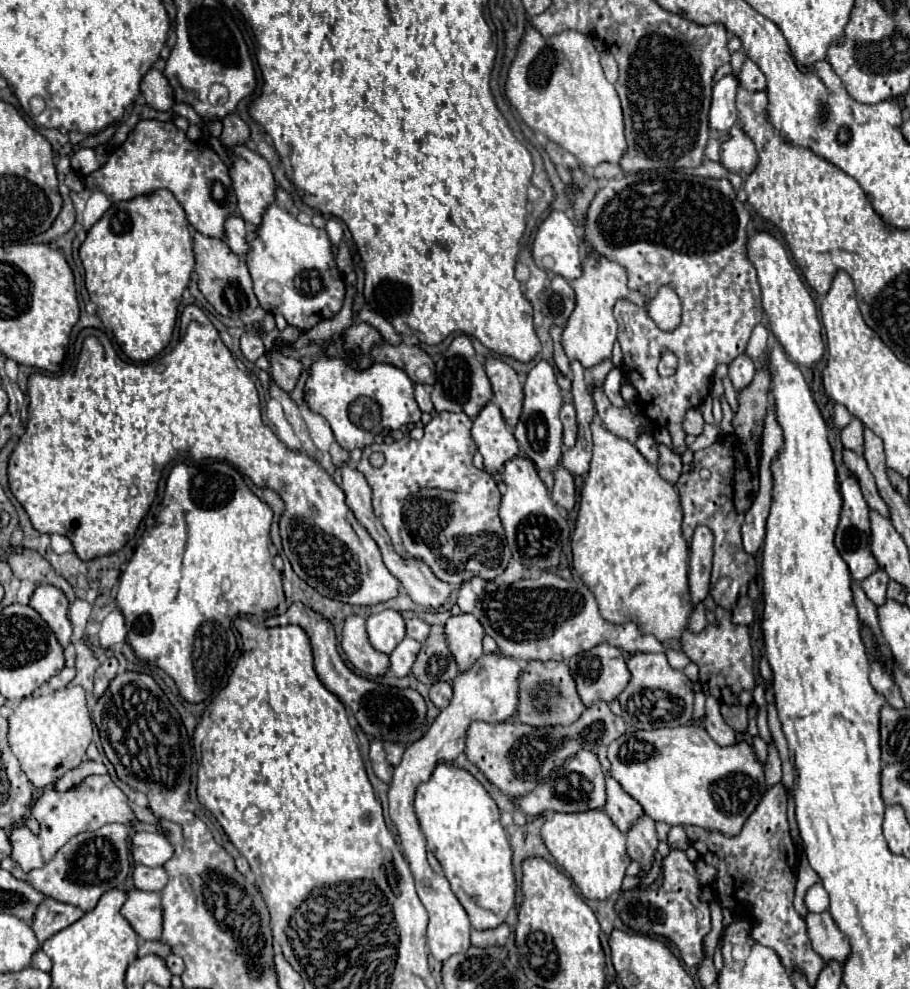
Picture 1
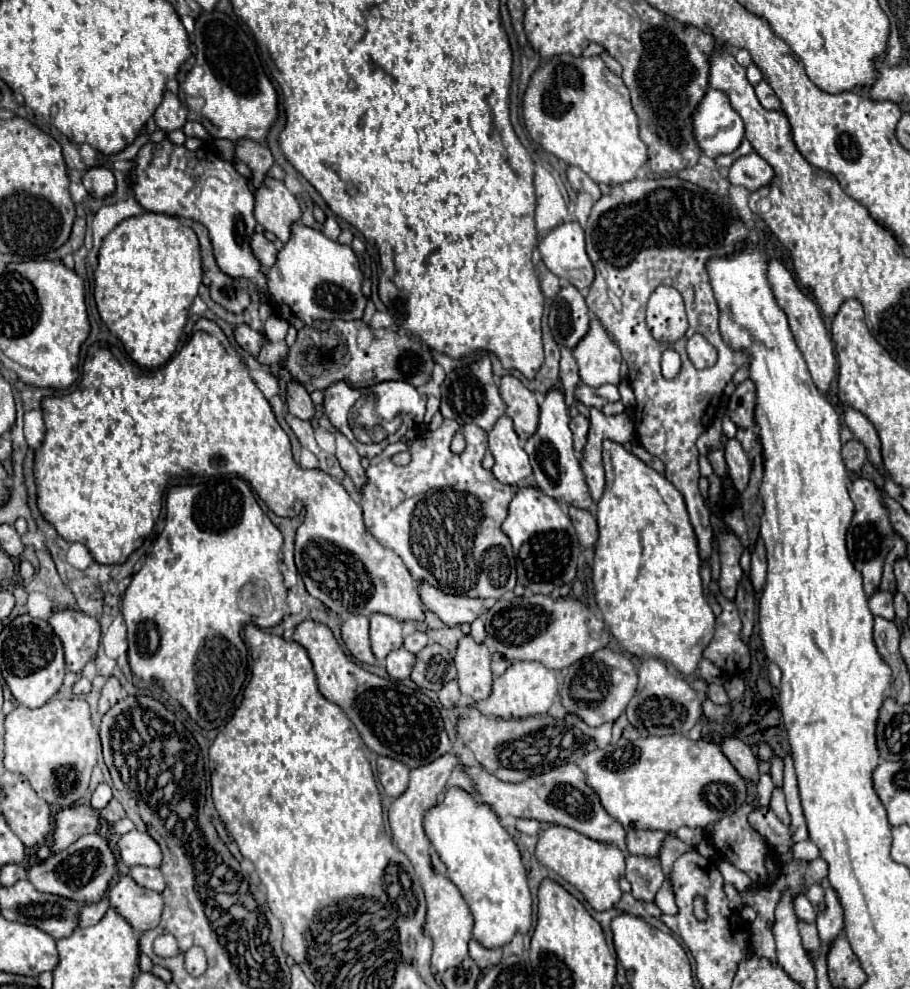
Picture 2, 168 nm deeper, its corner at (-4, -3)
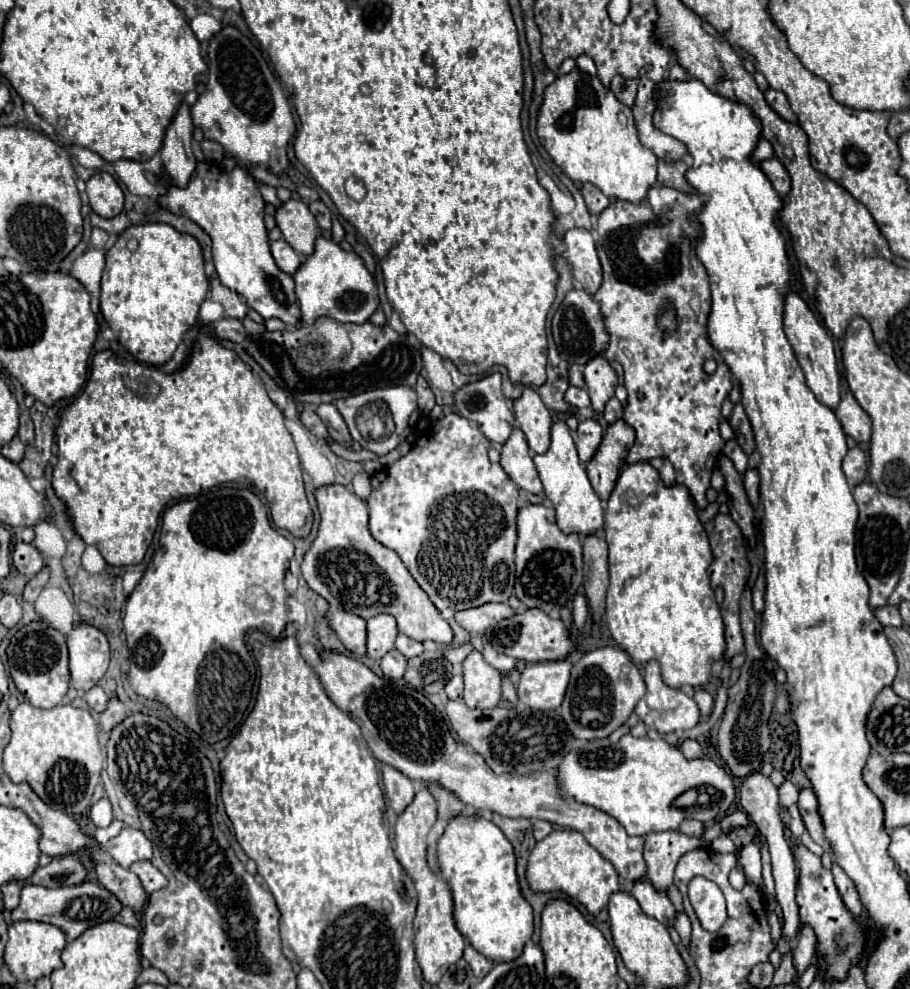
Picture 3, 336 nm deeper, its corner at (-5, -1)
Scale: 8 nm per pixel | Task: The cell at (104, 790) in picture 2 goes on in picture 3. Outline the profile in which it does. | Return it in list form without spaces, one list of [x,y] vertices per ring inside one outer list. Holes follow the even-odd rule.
[[[102,798],[100,802],[96,802],[90,810],[90,818],[96,826],[108,826],[114,816],[112,816],[112,806],[110,806],[110,800],[108,798]]]

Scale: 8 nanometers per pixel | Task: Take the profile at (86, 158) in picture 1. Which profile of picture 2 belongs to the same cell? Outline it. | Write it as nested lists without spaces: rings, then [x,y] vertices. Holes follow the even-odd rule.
[[[91,166],[83,174],[83,186],[95,198],[105,198],[115,190],[113,172],[107,166]]]

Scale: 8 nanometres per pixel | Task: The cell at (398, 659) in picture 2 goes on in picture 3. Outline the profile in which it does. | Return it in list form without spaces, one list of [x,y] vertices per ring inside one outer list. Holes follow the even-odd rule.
[[[390,650],[382,660],[380,660],[382,674],[390,680],[400,680],[406,670],[406,658],[398,650]]]

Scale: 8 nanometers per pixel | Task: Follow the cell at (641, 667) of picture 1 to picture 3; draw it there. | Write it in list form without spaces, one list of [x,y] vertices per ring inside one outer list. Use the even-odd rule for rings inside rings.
[[[656,660],[648,662],[644,668],[644,682],[646,682],[646,696],[636,704],[636,714],[640,716],[640,720],[648,726],[654,728],[658,732],[678,732],[678,730],[690,730],[698,724],[700,720],[700,710],[696,706],[696,702],[684,694],[682,690],[674,690],[670,686],[666,686],[662,682],[660,676],[660,666]]]

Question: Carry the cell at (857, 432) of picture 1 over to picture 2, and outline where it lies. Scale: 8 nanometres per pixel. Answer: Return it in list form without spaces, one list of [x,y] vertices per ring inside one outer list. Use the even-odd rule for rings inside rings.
[[[851,438],[849,442],[843,444],[843,460],[845,460],[847,470],[861,470],[863,462],[865,462],[865,456],[867,456],[865,446],[859,440]]]

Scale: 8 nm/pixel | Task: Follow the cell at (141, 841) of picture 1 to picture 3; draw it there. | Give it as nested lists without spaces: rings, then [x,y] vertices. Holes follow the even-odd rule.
[[[124,826],[116,838],[110,838],[106,842],[106,852],[122,868],[130,868],[130,864],[134,864],[138,860],[150,860],[152,858],[152,842],[144,836],[142,830]]]

